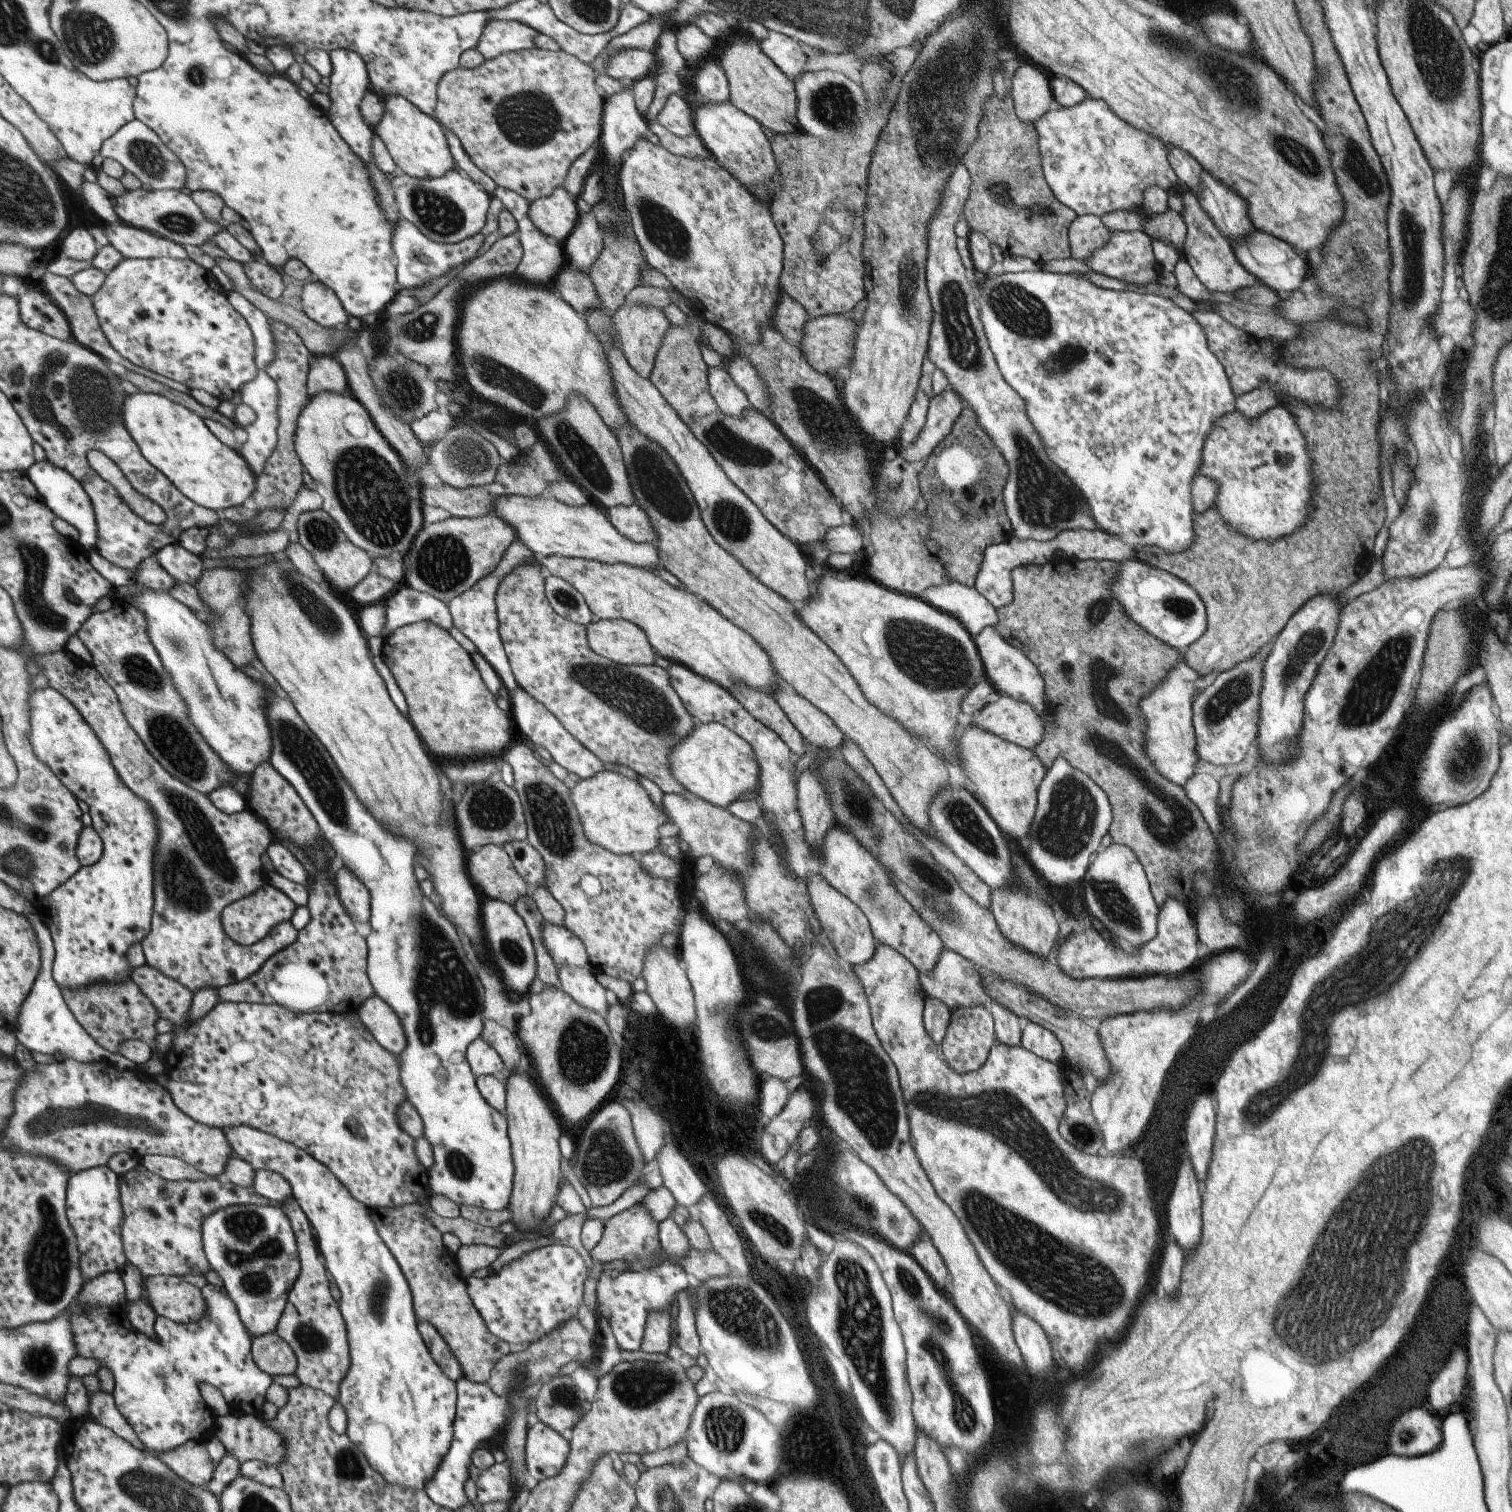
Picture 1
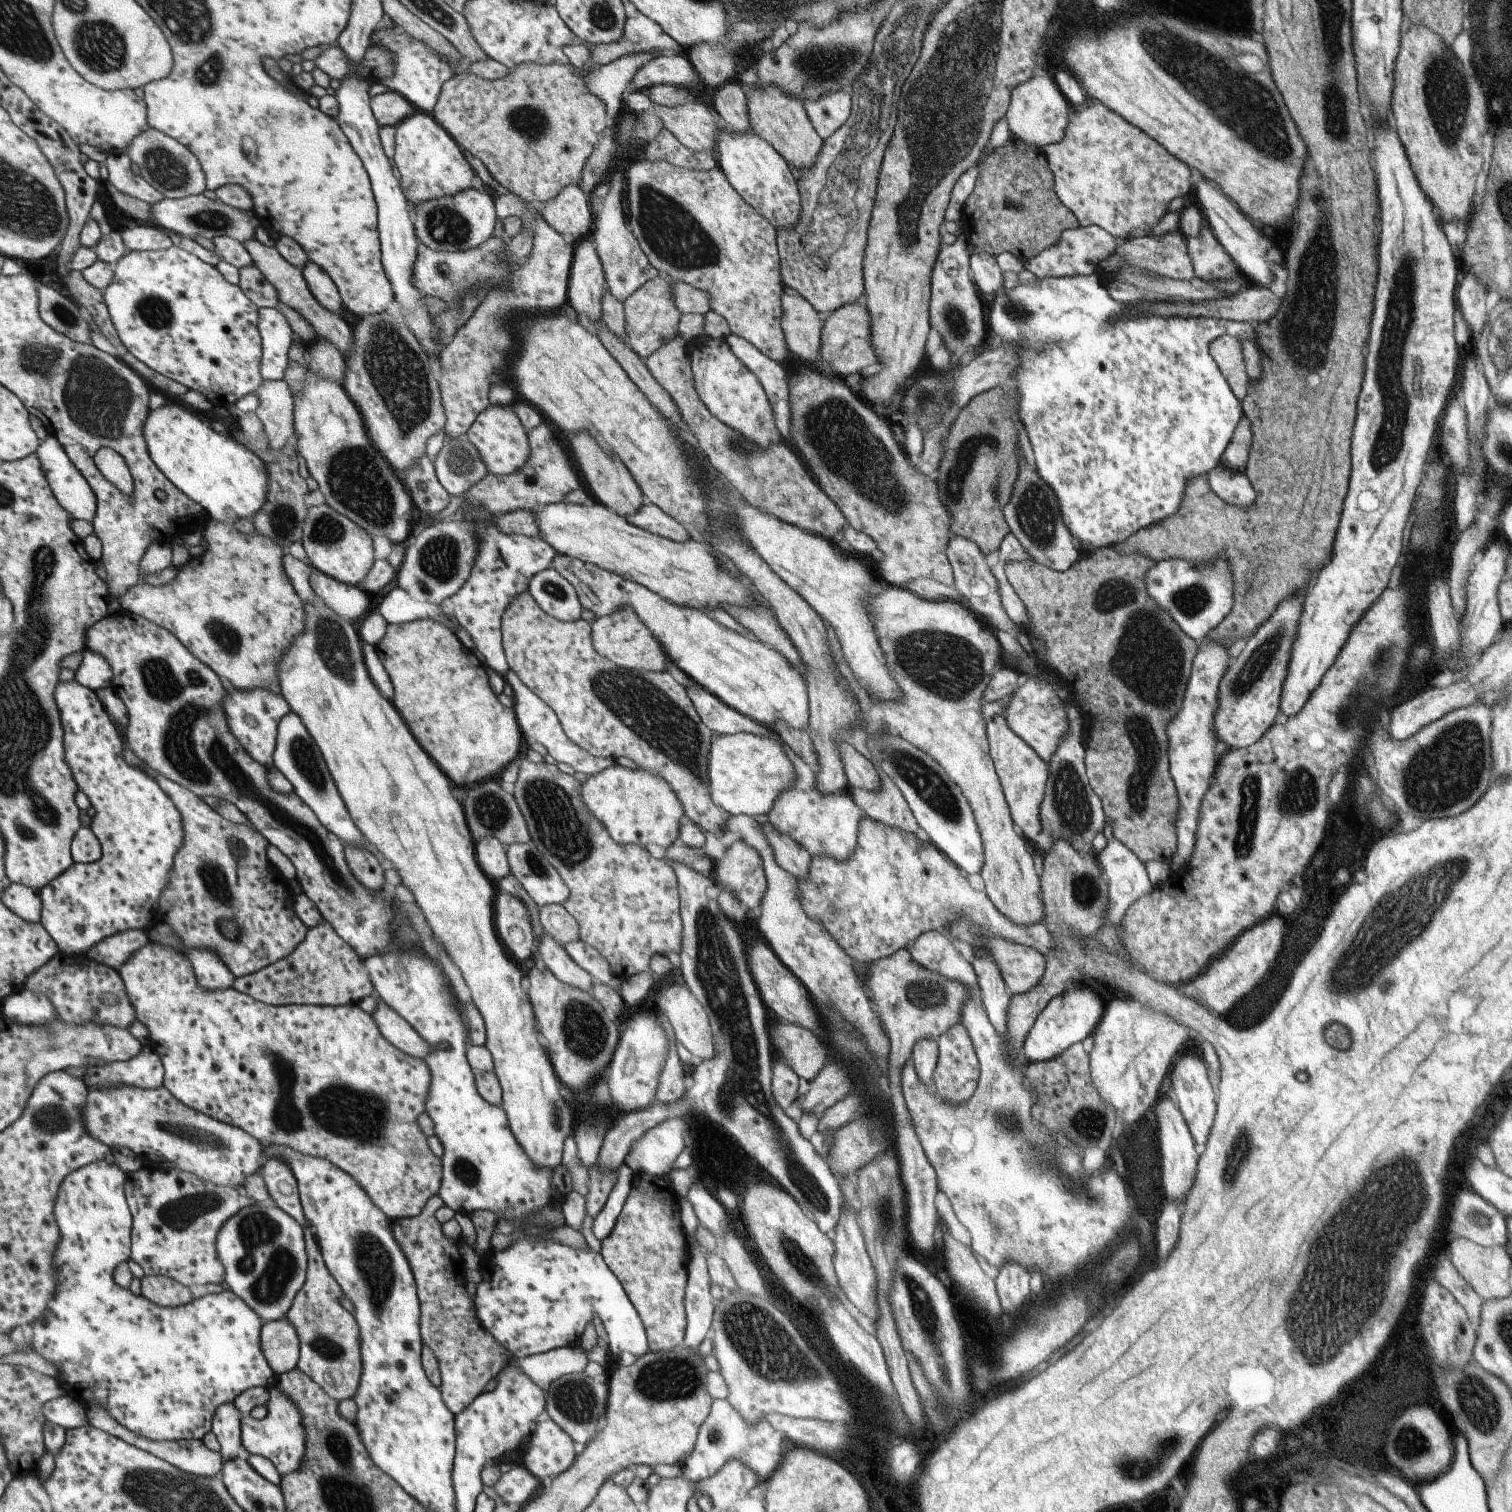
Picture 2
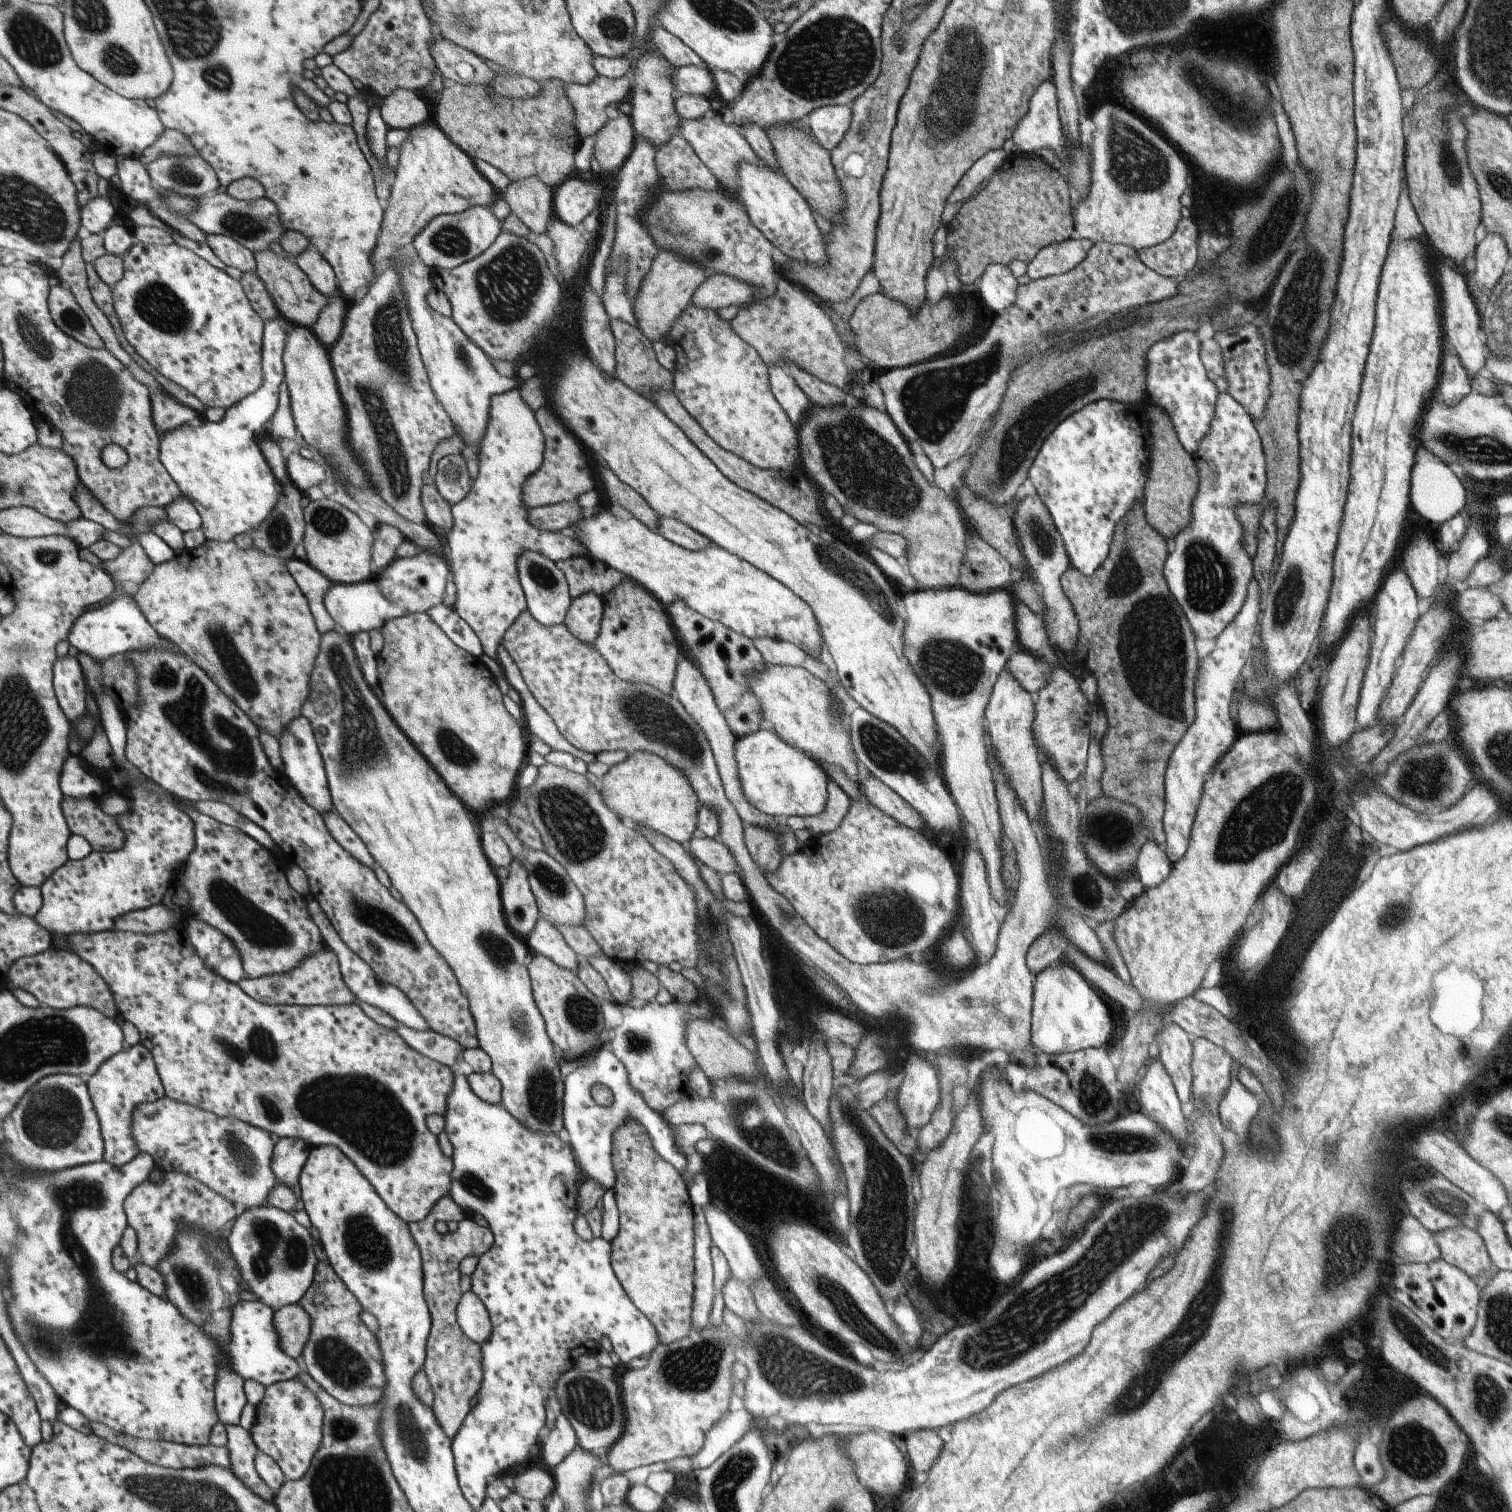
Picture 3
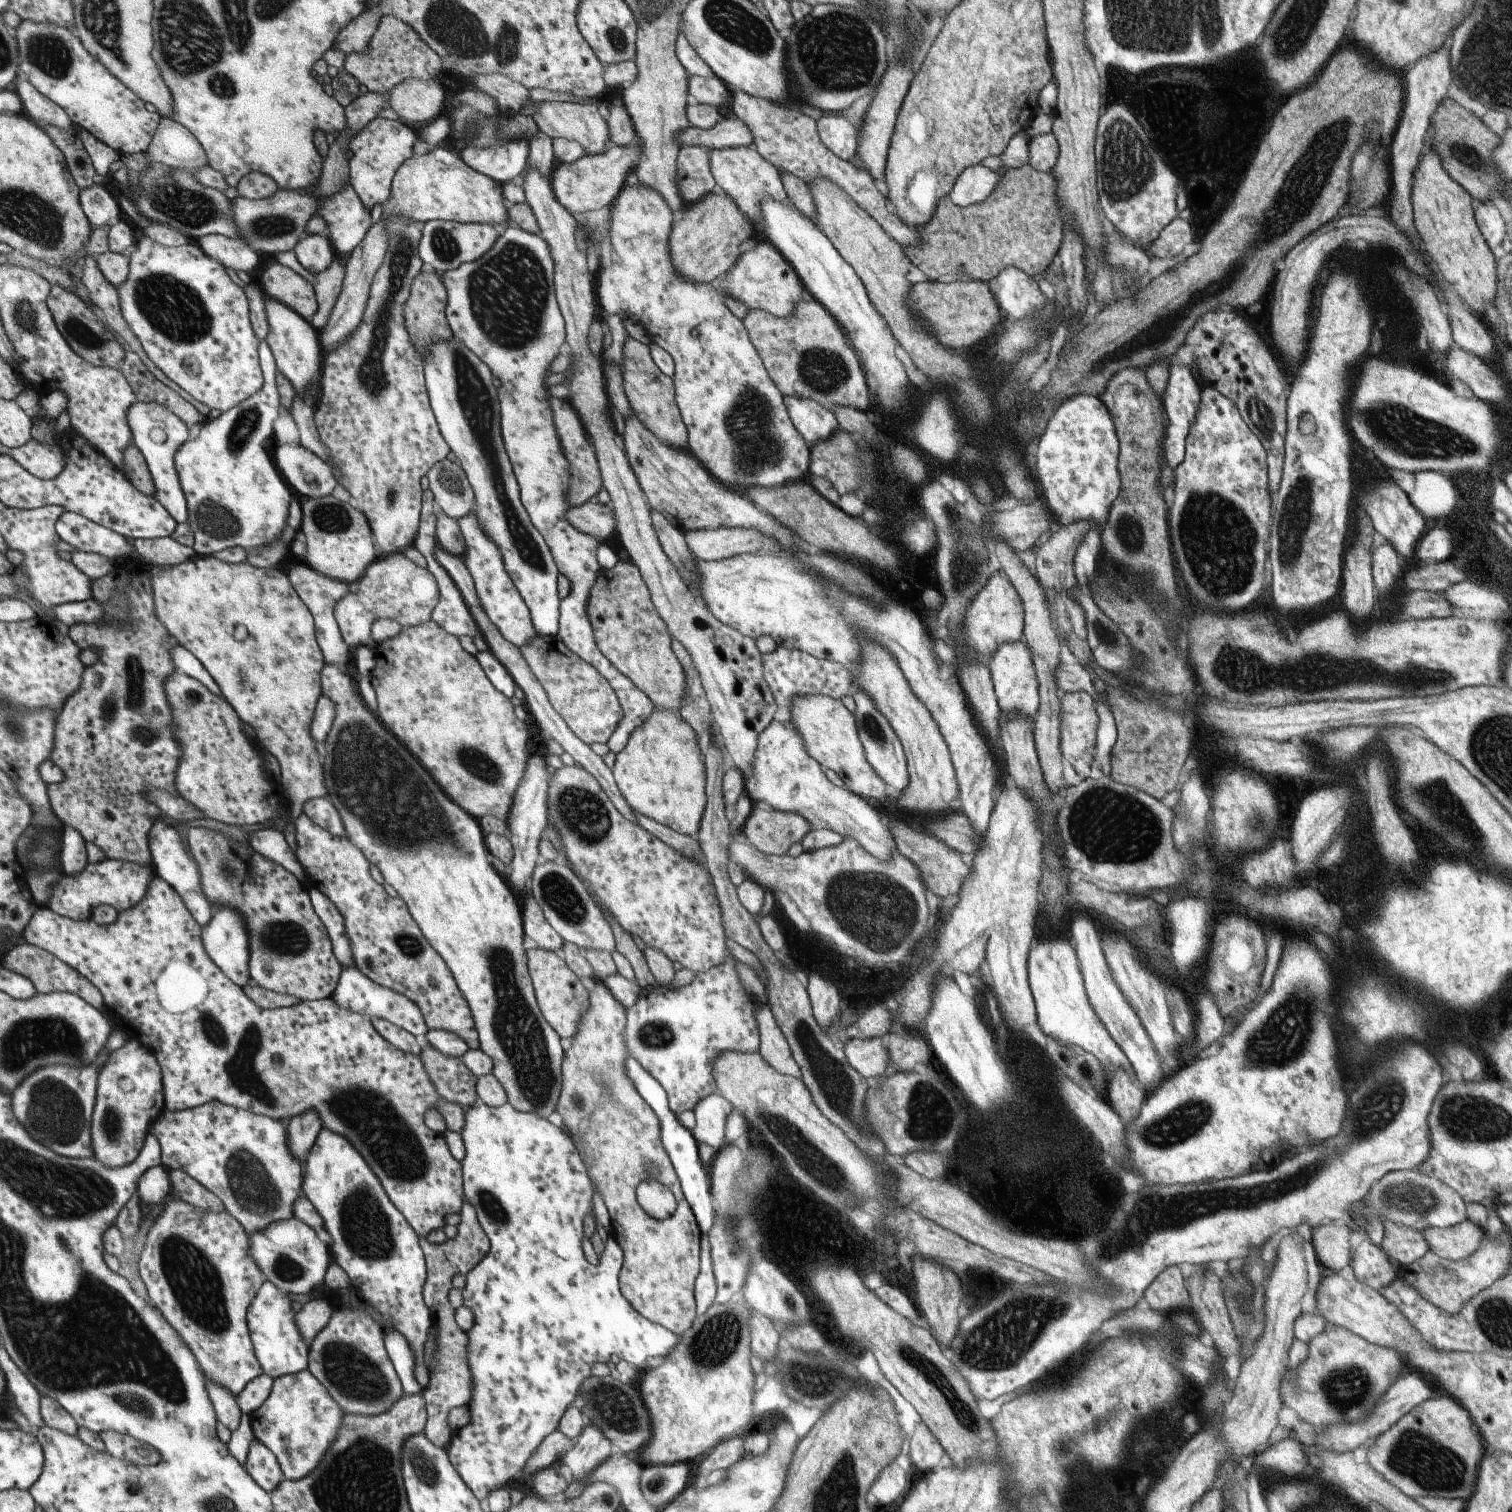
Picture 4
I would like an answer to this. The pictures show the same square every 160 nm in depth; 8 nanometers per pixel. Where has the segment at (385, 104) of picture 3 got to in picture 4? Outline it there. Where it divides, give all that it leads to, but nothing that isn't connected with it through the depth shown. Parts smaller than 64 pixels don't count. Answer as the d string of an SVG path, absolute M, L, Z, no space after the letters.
M410 78L391 91L392 108L403 122L433 121L442 114L445 90L438 79Z

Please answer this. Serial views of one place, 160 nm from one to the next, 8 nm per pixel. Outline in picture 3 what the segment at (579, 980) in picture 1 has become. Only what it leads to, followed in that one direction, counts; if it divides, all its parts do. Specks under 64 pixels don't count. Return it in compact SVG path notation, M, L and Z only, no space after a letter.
M541 917L535 920L535 926L528 932L526 939L534 955L545 956L556 965L575 972L580 959L567 946L562 934L559 934L559 931L547 919Z

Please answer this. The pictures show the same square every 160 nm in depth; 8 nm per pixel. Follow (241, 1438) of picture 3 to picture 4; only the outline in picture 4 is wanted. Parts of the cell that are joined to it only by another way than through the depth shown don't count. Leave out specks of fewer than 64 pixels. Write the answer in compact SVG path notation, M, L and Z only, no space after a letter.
M207 1376L208 1391L215 1405L218 1419L234 1431L241 1422L244 1412L238 1401L238 1396L234 1395L227 1387L216 1383Z

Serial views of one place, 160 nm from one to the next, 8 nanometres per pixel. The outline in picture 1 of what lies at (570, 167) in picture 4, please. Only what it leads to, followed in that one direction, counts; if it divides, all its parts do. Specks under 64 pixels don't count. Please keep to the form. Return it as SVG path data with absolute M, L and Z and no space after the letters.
M561 186L548 197L531 201L528 217L547 238L562 244L576 227L579 212L574 198Z

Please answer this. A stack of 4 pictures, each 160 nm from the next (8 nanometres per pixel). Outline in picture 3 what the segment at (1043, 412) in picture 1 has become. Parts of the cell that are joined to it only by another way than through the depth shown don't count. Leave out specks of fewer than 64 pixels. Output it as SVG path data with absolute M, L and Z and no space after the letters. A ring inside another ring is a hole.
M1181 331L1157 341L1146 352L1146 398L1147 403L1166 412L1176 432L1177 441L1190 455L1196 451L1197 443L1208 435L1208 426L1212 420L1214 404L1218 395L1216 386L1207 378L1204 366L1198 357L1200 342L1195 337L1196 331ZM1099 399L1080 408L1077 412L1071 413L1068 417L1063 419L1044 439L1031 461L1028 468L1027 477L1029 482L1035 488L1036 495L1041 499L1043 506L1050 514L1053 526L1059 533L1060 539L1065 549L1065 554L1069 559L1070 566L1078 570L1081 574L1089 576L1095 572L1095 569L1105 560L1109 552L1109 546L1114 533L1114 528L1121 519L1132 509L1135 503L1143 504L1144 499L1144 484L1146 474L1148 473L1148 454L1150 453L1150 440L1152 433L1148 432L1148 421L1144 419L1142 413L1142 404L1127 405L1117 401L1110 401L1107 399Z

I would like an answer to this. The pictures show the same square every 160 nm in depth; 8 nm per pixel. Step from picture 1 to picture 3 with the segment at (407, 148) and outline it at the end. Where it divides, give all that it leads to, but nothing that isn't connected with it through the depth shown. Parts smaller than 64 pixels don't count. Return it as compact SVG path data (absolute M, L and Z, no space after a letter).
M435 121L411 130L412 138L401 146L400 158L391 182L391 198L384 210L384 222L379 234L372 264L379 274L379 264L393 261L406 249L411 249L417 235L439 215L454 215L473 207L489 207L500 197L496 186L477 168L475 160Z

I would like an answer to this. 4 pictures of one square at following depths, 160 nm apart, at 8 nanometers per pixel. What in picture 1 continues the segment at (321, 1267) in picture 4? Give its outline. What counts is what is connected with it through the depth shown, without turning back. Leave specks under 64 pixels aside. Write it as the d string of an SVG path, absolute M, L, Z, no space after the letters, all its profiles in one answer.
M231 1205L208 1216L203 1223L204 1247L212 1270L223 1280L224 1288L235 1301L241 1318L253 1338L267 1335L278 1327L289 1304L290 1292L300 1278L302 1262L292 1220L284 1208L269 1205Z

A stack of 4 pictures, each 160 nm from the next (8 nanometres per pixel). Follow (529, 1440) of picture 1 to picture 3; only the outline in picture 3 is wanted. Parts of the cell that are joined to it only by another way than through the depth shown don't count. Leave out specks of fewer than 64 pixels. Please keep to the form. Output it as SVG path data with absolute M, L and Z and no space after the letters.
M556 1411L556 1421L553 1429L545 1432L542 1443L539 1445L539 1455L543 1458L543 1466L551 1471L559 1461L569 1454L569 1451L578 1442L573 1427L563 1416L563 1413Z

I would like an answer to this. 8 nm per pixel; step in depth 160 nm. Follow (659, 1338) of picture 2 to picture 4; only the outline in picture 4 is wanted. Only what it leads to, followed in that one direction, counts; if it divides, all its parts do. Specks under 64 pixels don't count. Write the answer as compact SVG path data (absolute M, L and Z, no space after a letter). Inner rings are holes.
M596 979L593 989L588 992L587 1010L578 1018L576 1033L569 1040L569 1048L565 1050L563 1063L560 1064L563 1086L555 1111L561 1116L562 1124L568 1131L567 1135L586 1166L586 1174L589 1175L594 1192L605 1202L610 1220L610 1237L622 1250L622 1265L618 1272L620 1293L628 1300L631 1308L643 1318L680 1337L696 1317L693 1289L700 1269L701 1234L690 1206L681 1192L674 1167L663 1148L657 1116L635 1090L631 1077L627 1076L624 1065L628 1057L624 1041L625 1023L624 1006L621 1006L606 986ZM649 1180L657 1180L667 1185L675 1196L676 1207L671 1216L664 1219L651 1218L637 1204L635 1188L641 1181Z

